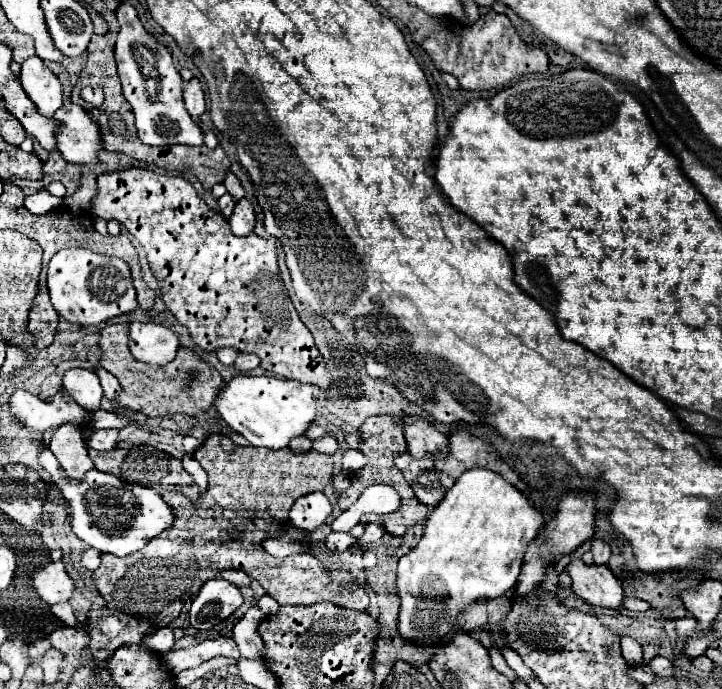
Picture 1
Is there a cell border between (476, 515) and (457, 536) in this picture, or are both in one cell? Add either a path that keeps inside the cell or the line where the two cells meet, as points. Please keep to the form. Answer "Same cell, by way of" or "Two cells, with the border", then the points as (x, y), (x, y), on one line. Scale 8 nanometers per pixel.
Same cell, by way of (465, 534)

